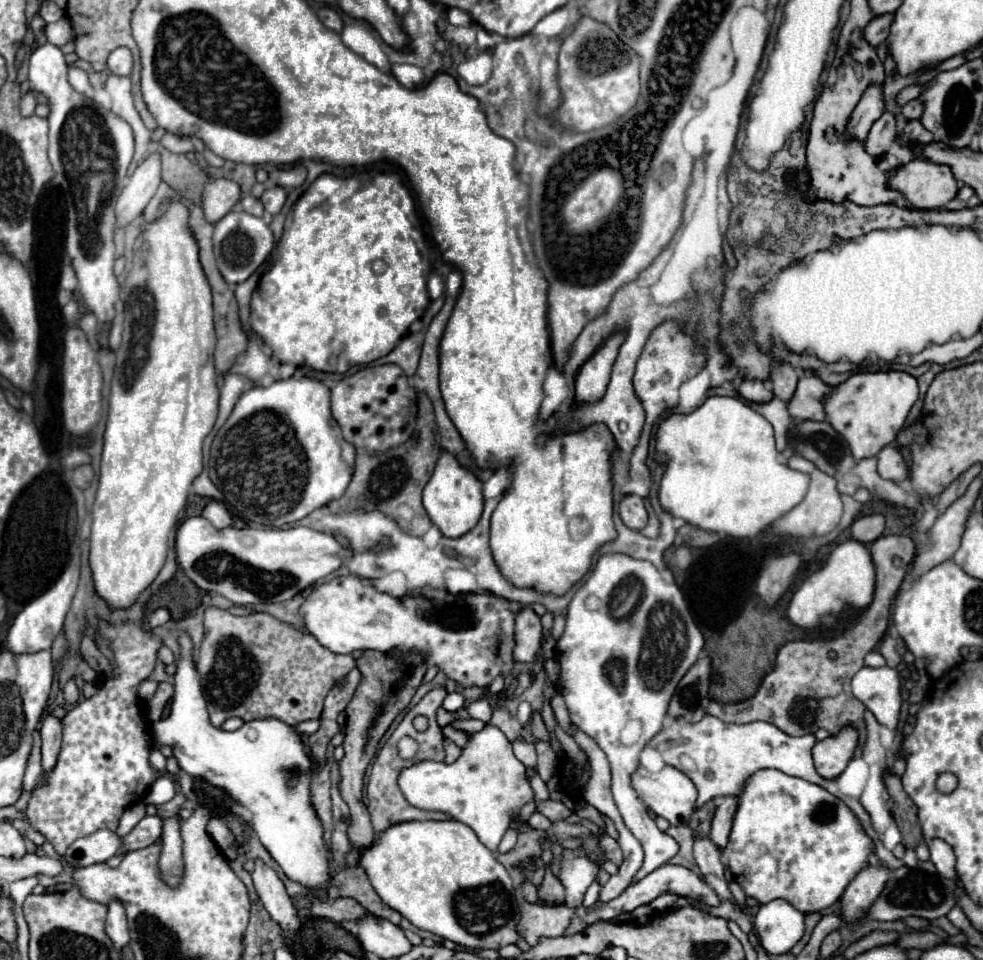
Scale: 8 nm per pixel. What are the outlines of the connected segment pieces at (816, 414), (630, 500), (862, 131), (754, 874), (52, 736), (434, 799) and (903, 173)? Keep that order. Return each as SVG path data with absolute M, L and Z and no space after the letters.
M804 374L798 380L798 388L792 400L786 404L788 412L796 420L824 420L826 414L822 410L820 398L830 390L816 374Z
M624 496L618 506L618 514L622 522L632 530L642 530L648 522L648 514L644 508L644 500L640 496Z
M870 86L862 100L858 102L856 110L852 112L848 124L846 124L846 140L866 140L870 126L882 116L884 112L884 100L882 100L882 86Z
M758 770L744 782L738 796L724 858L746 896L756 898L760 904L784 898L794 904L794 908L808 914L832 906L842 896L848 882L868 864L868 854L872 850L872 840L858 828L856 816L842 800L802 778L786 776L778 770Z
M48 714L42 720L40 736L42 736L42 776L40 776L40 780L42 780L50 770L54 770L58 754L60 754L60 744L62 744L60 720L56 720L52 714Z
M486 724L482 732L470 734L470 742L462 748L462 756L454 764L438 764L430 760L414 764L400 772L398 786L410 804L424 810L448 812L458 822L470 826L478 840L496 852L510 826L512 814L532 800L532 788L524 770L526 766L516 760L506 736L496 726Z
M912 160L888 174L888 188L900 192L912 210L936 210L956 198L958 182L948 166Z

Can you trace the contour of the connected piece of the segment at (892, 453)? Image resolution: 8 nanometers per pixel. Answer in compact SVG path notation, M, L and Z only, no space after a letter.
M886 446L878 454L878 474L896 484L902 484L908 478L908 466L894 446Z

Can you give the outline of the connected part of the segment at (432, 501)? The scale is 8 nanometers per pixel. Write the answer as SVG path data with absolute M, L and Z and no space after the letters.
M442 452L442 456L436 462L432 478L424 486L422 500L430 520L442 530L442 534L450 538L458 538L470 532L482 514L482 506L484 506L482 482L474 476L472 470L460 466L460 462L450 452Z

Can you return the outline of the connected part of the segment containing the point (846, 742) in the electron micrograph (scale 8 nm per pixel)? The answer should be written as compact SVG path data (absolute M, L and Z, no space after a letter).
M846 728L846 732L840 732L838 736L830 736L822 742L816 742L812 748L812 760L814 760L816 772L826 780L838 778L848 766L854 754L856 742L858 742L858 736L854 728Z

